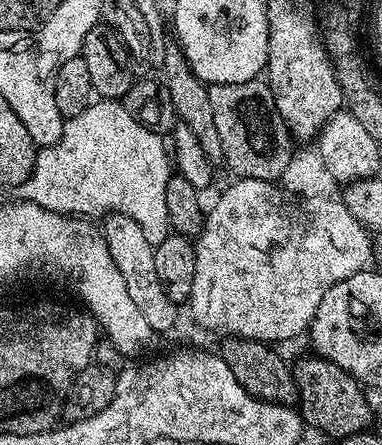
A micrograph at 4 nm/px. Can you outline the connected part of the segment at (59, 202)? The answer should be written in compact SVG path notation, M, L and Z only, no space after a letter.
M95 99L82 114L63 123L62 133L54 147L43 148L37 153L32 174L20 185L21 199L65 216L94 218L97 212L120 212L138 223L150 244L158 244L172 232L165 205L165 187L172 175L172 156L162 142L163 137L133 117L122 102Z

